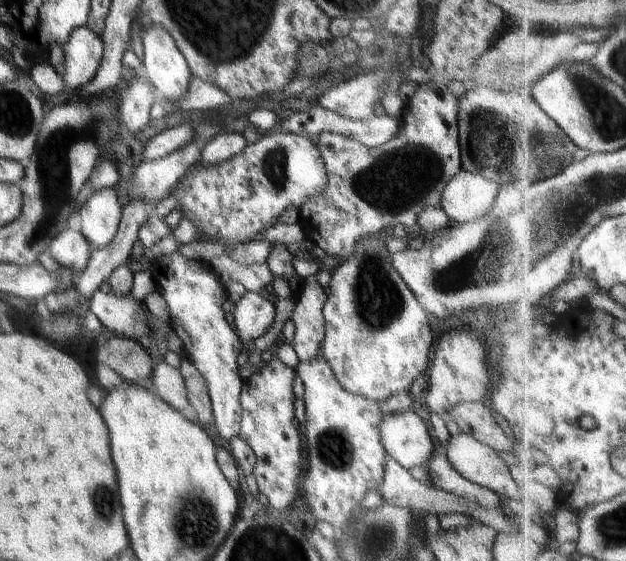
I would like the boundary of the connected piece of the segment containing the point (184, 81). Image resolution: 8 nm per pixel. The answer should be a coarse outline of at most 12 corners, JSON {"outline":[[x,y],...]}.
{"outline":[[163,25],[146,26],[144,72],[175,105],[187,92],[184,56]]}

